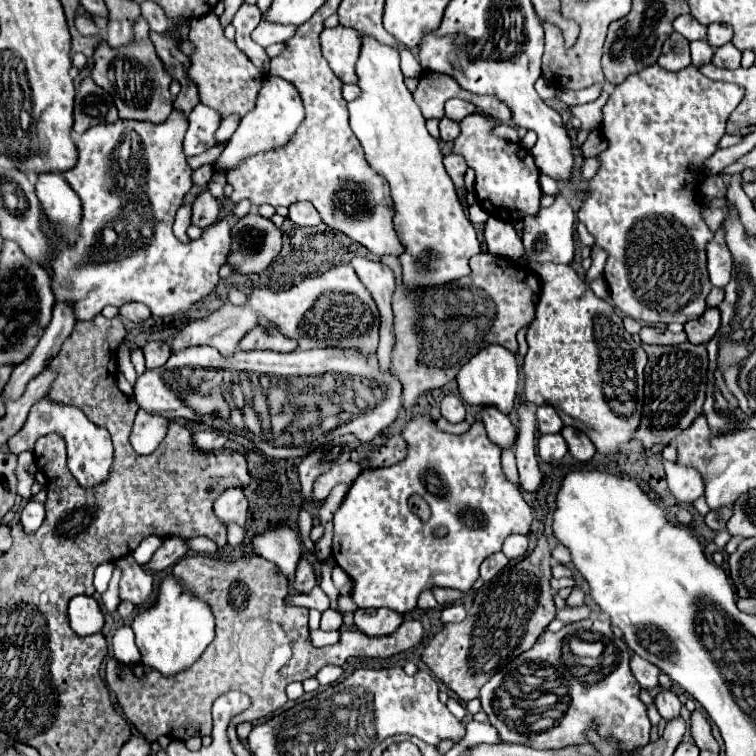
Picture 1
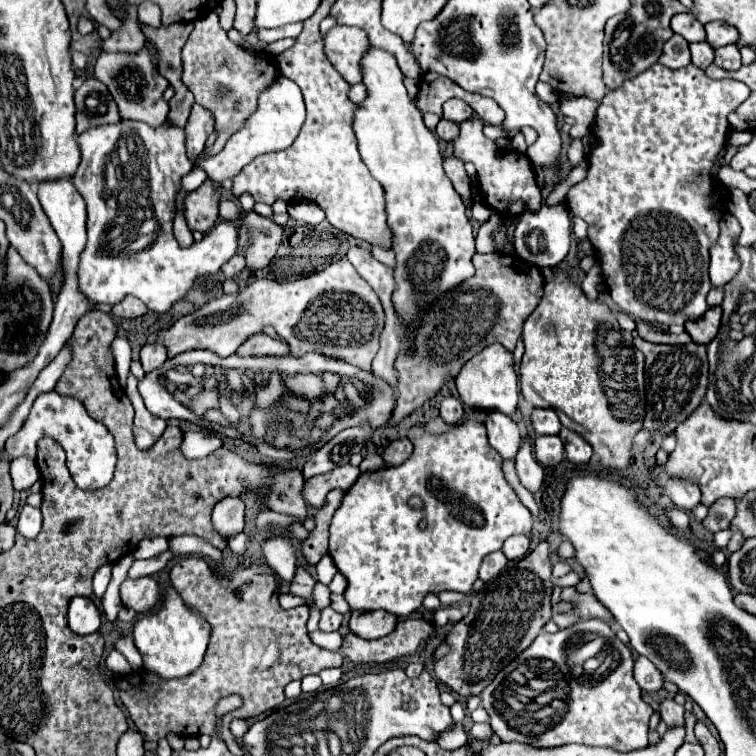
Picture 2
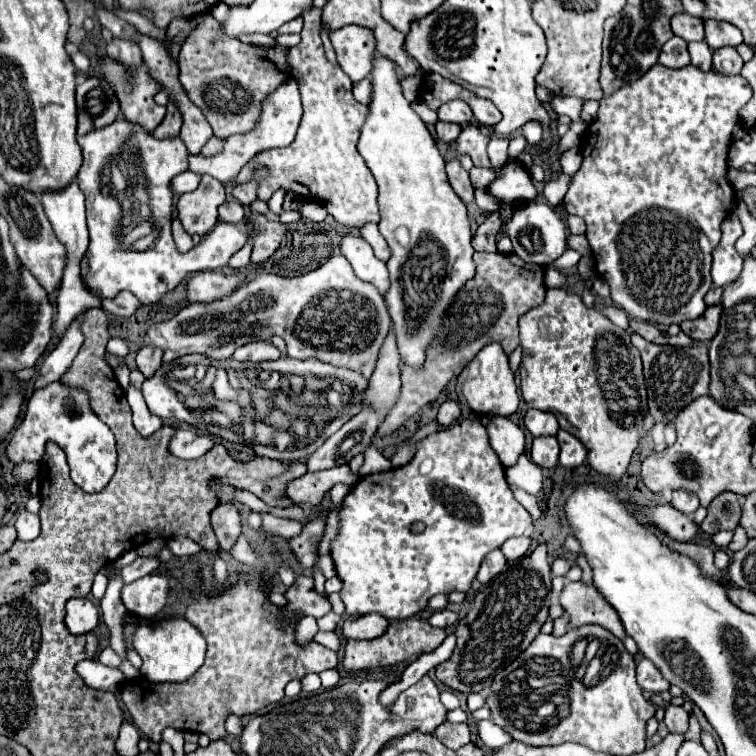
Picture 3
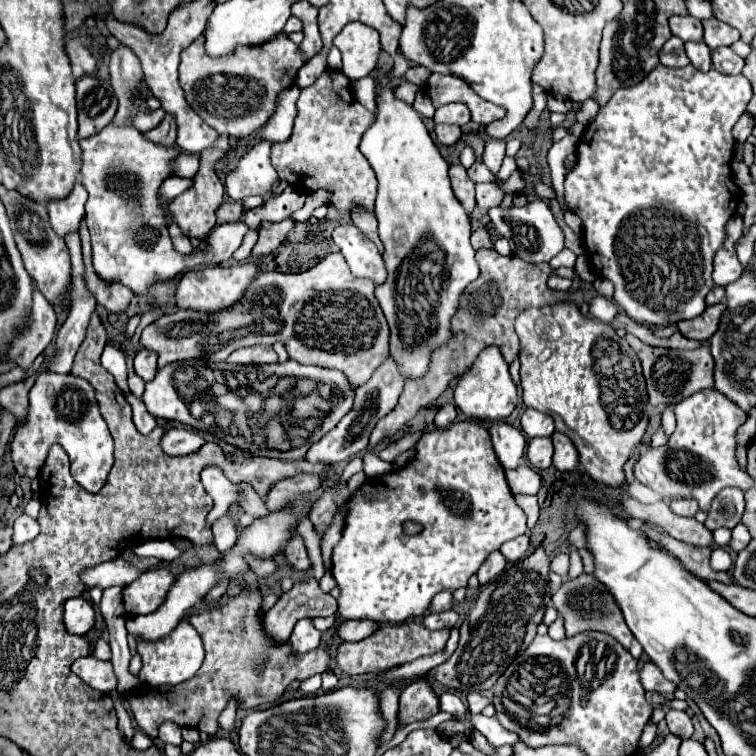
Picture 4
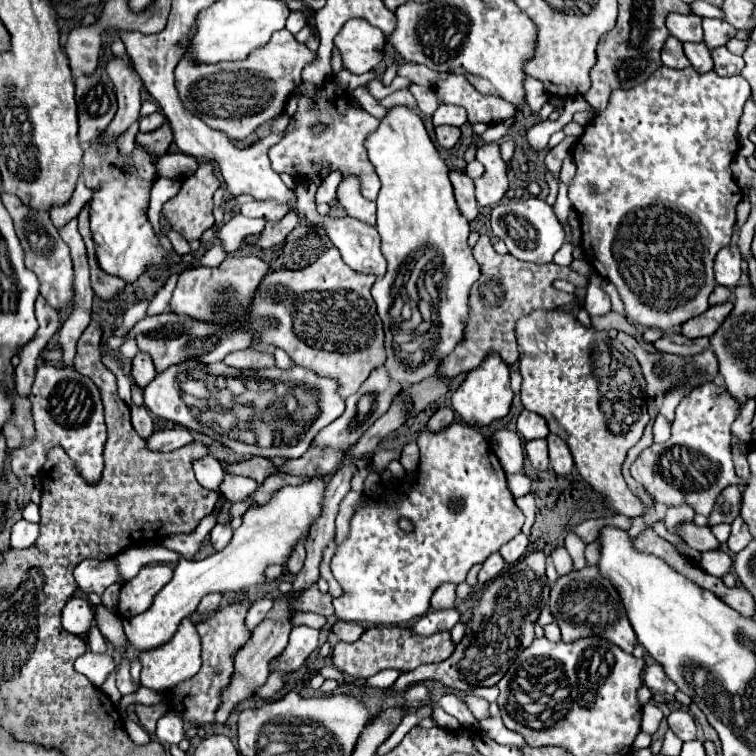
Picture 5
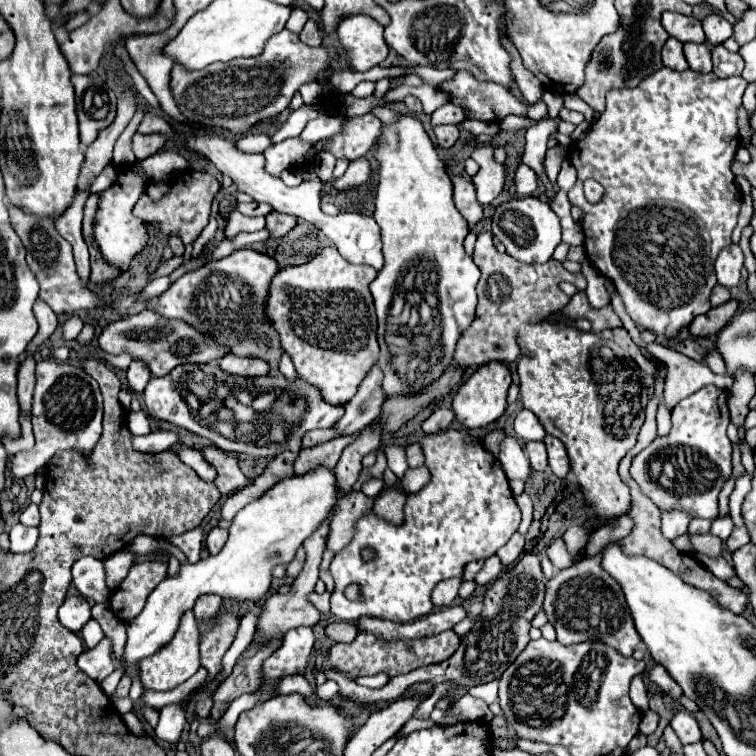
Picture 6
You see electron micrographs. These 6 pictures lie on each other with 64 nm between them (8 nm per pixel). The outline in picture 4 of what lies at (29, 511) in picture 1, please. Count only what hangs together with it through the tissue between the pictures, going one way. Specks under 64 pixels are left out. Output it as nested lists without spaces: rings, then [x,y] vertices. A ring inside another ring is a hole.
[[[22,514],[16,522],[14,522],[14,536],[12,536],[12,544],[26,544],[32,542],[40,532],[40,526],[34,518]]]

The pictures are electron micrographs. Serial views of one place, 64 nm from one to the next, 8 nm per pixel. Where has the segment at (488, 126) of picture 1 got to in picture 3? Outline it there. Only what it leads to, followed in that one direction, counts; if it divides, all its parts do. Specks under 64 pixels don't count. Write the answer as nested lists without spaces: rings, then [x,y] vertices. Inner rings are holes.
[[[468,124],[462,128],[462,134],[458,136],[456,144],[458,144],[458,154],[468,154],[474,162],[474,166],[484,166],[488,168],[488,154],[486,154],[486,146],[488,146],[488,136],[480,132],[478,124]],[[510,162],[506,168],[496,170],[498,178],[488,186],[488,190],[500,200],[500,202],[510,202],[518,204],[520,200],[530,202],[536,198],[536,188],[530,180],[528,170],[524,170],[520,164]]]

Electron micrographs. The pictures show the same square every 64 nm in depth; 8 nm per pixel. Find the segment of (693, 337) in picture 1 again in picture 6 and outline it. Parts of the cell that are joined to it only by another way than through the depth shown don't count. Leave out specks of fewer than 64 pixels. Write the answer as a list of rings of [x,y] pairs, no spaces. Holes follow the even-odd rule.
[[[732,298],[726,304],[712,308],[710,312],[706,312],[706,314],[692,320],[690,332],[694,336],[716,336],[730,322],[730,318],[736,314],[738,306],[740,306],[740,302]]]

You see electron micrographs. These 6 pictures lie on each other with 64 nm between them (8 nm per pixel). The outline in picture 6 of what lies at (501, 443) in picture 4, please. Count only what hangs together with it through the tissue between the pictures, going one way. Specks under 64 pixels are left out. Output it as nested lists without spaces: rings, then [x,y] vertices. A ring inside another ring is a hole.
[[[506,438],[500,446],[500,456],[498,456],[508,480],[522,480],[528,482],[532,476],[532,468],[528,464],[528,458],[522,450],[522,446],[514,438]]]

